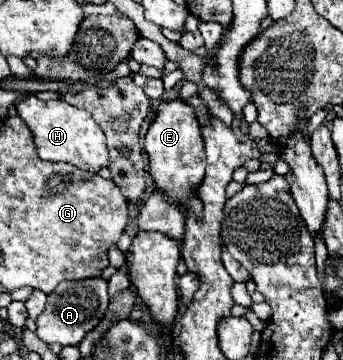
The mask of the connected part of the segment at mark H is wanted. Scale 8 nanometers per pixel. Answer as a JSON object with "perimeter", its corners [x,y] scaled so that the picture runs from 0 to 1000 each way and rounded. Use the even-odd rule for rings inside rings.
{"perimeter":[[[73,264],[50,281],[50,314],[85,347],[96,369],[96,392],[108,408],[108,431],[131,447],[190,447],[242,475],[289,481],[289,469],[318,458],[306,375],[294,353],[277,342],[265,314],[248,303],[224,303],[195,292],[190,281],[114,281],[102,264]]]}

